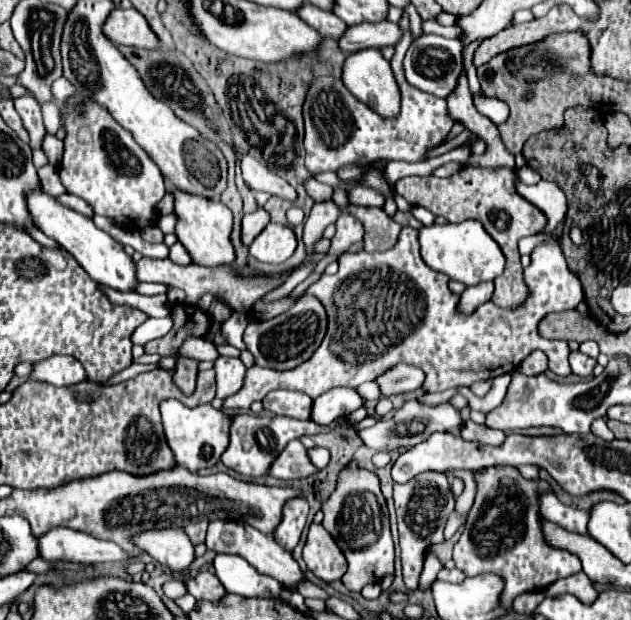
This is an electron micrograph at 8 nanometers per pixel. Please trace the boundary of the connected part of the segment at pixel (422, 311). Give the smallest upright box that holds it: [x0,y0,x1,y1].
[222,226,584,410]

